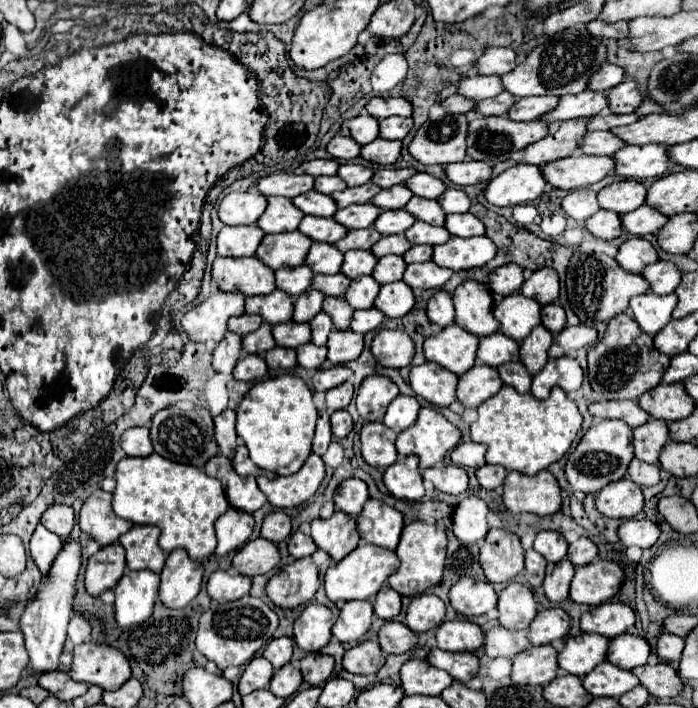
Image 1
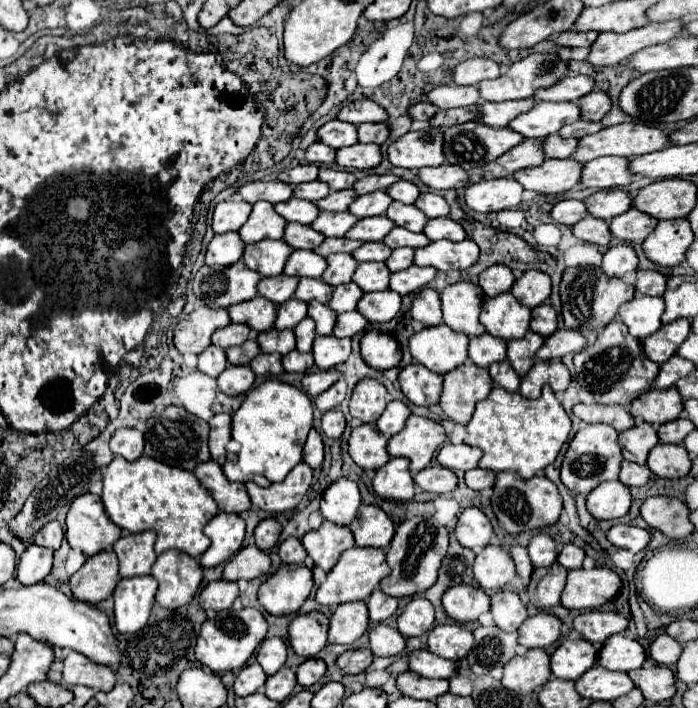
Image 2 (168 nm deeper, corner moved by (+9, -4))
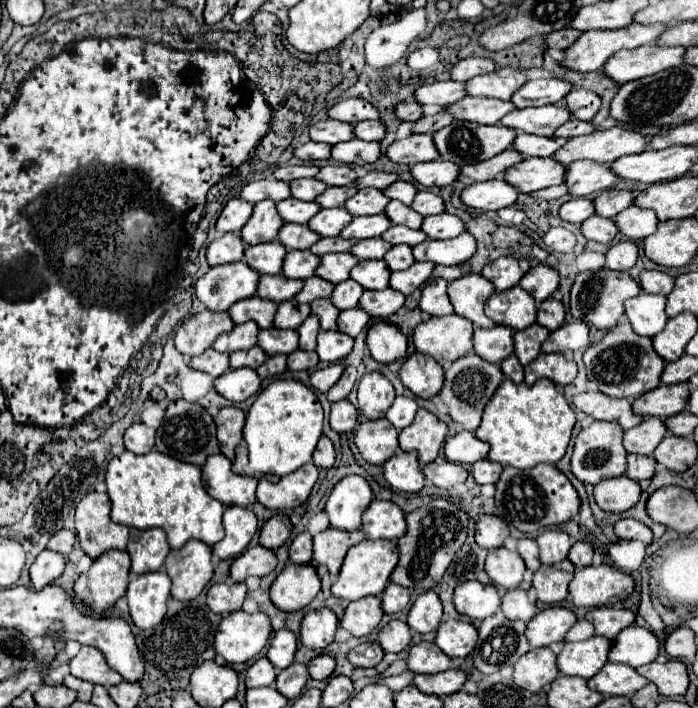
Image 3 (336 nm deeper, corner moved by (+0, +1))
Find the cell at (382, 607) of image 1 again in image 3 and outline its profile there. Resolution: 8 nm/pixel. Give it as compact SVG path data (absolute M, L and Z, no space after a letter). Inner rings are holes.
M389 583L387 589L383 591L383 597L381 597L383 611L397 613L397 611L403 611L407 607L407 603L409 603L409 589L399 587L395 583Z

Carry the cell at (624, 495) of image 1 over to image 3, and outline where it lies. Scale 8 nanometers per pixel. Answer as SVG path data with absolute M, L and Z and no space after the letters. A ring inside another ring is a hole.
M625 475L605 479L595 485L595 501L603 511L621 513L631 509L641 495L641 487L637 481L627 479Z

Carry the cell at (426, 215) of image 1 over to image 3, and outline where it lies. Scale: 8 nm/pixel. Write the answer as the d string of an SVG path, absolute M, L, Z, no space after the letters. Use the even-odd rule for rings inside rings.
M389 201L389 207L385 207L383 211L389 221L393 225L405 225L405 227L413 227L413 229L421 229L421 223L423 223L423 217L417 215L411 207L403 205L403 203L397 203L397 201Z

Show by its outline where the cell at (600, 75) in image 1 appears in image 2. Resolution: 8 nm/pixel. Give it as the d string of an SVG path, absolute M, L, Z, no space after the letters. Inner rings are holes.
M572 74L560 80L556 88L544 88L544 92L536 92L534 100L550 100L550 102L560 102L560 100L570 100L578 102L582 96L590 94L594 90L594 78L582 76L582 74Z

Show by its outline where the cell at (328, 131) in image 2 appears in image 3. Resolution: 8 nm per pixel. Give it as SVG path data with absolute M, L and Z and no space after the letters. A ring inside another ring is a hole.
M325 119L319 121L315 125L311 125L309 129L309 137L313 141L321 141L321 143L329 143L329 145L337 145L343 141L353 139L353 127L349 123L341 123L341 121L333 121L333 119Z

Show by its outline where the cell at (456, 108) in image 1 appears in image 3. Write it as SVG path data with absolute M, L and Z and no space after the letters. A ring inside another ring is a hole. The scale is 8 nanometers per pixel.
M403 101L395 105L395 115L401 121L417 121L423 115L423 109L417 101Z

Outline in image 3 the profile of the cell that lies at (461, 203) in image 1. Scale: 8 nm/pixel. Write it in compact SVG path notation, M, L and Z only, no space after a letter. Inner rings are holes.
M419 191L411 203L411 207L421 213L423 217L427 215L437 215L437 213L443 213L445 211L445 205L443 205L443 199L435 193L429 193L429 191Z

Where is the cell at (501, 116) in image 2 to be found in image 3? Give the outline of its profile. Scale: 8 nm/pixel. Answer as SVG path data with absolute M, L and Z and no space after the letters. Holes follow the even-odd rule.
M465 97L443 109L461 121L473 121L473 123L481 123L481 125L497 125L499 119L503 115L507 115L509 111L513 111L515 107L509 105L507 101L497 101L497 99Z

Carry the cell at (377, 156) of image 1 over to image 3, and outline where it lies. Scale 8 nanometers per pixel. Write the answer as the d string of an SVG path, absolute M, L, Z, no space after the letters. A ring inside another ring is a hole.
M351 139L345 143L337 143L331 149L331 159L345 165L363 165L363 163L375 163L381 155L379 143L365 143L361 139Z

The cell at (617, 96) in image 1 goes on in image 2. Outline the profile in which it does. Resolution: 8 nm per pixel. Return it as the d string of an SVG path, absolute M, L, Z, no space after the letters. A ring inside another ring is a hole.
M594 90L588 96L584 96L584 100L580 100L580 110L582 110L582 118L600 122L612 110L612 100L608 92Z

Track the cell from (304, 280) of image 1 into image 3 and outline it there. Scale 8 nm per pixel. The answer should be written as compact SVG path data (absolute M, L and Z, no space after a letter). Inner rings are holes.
M261 275L257 297L281 303L293 299L301 289L303 289L303 281L299 279L287 279L285 275Z

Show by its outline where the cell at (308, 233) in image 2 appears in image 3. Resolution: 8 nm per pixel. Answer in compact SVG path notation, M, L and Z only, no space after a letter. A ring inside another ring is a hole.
M285 223L279 231L279 241L285 245L285 249L309 249L313 243L317 243L319 235L309 231L307 225L297 223Z

